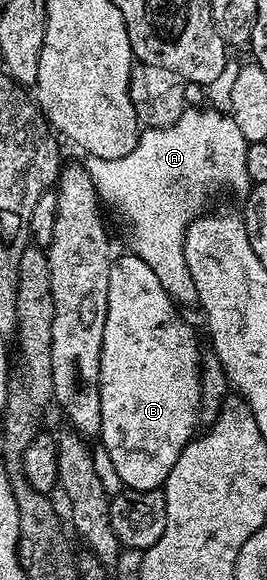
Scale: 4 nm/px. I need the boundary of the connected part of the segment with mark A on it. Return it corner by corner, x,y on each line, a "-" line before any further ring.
186,108
173,126
142,129
135,148
131,148
127,156
119,156
115,160
90,157
87,162
100,201
114,206
121,213
122,220
129,225
132,253
137,254
139,260
143,260
143,264
155,272
155,276
159,276
159,284
163,284
174,302
182,307
197,302
195,280
191,280
185,259
185,234
189,231
189,223
204,211
201,209
205,206
209,190
216,186
226,186
227,189
244,195
251,186
247,176
249,143
245,141
243,132
239,132
235,120
224,109
201,109
205,108

